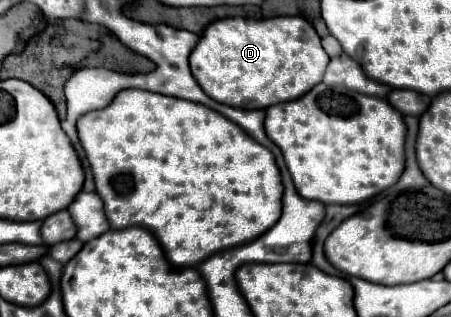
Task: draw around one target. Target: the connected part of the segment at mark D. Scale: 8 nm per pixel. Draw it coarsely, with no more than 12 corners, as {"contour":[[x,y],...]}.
{"contour":[[302,16],[216,20],[190,54],[212,100],[268,108],[322,82]]}

